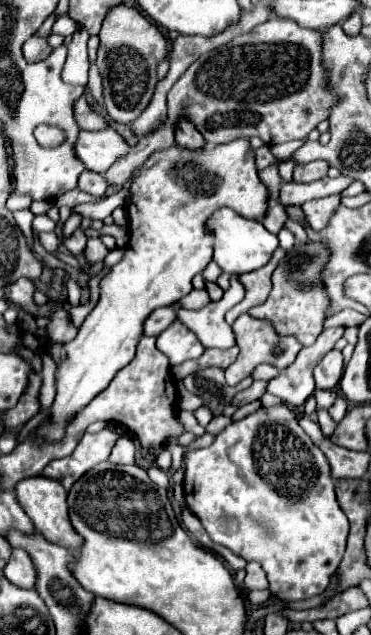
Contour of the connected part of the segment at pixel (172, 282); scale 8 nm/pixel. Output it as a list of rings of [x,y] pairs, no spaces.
[[[244,138],[216,146],[212,150],[202,148],[202,152],[186,152],[178,146],[156,152],[138,170],[130,190],[132,190],[130,204],[128,204],[130,242],[126,246],[122,262],[118,262],[112,268],[112,272],[100,282],[100,302],[86,316],[84,324],[78,330],[78,336],[64,344],[64,358],[60,360],[56,370],[56,398],[50,406],[48,422],[38,426],[36,430],[38,440],[60,442],[64,438],[66,424],[76,416],[76,412],[86,408],[86,404],[90,404],[90,400],[110,384],[116,372],[134,358],[136,346],[144,334],[144,320],[150,316],[150,312],[154,308],[180,300],[192,290],[192,278],[208,266],[214,252],[214,236],[212,232],[206,230],[208,218],[216,210],[230,206],[238,214],[246,214],[248,218],[262,220],[268,212],[268,198],[270,198],[270,192],[260,180],[256,170],[254,150]]]

